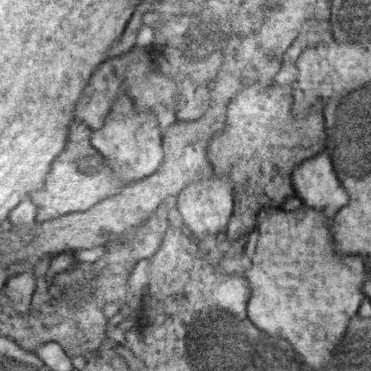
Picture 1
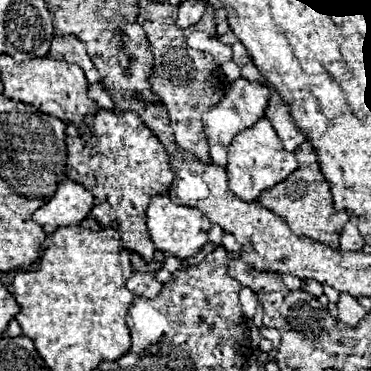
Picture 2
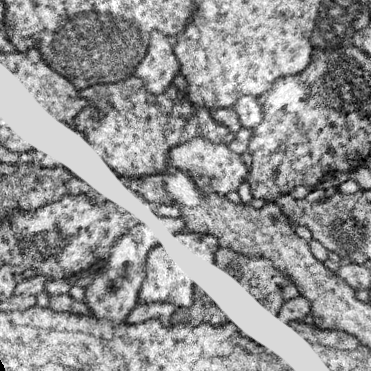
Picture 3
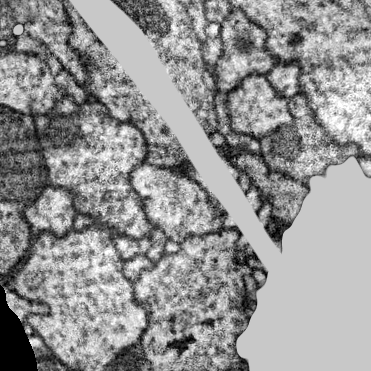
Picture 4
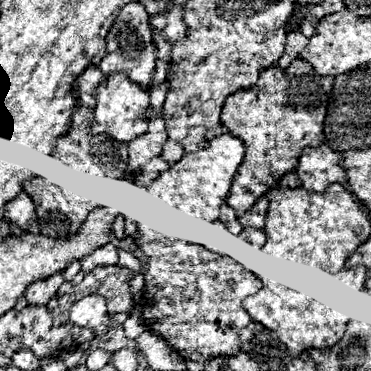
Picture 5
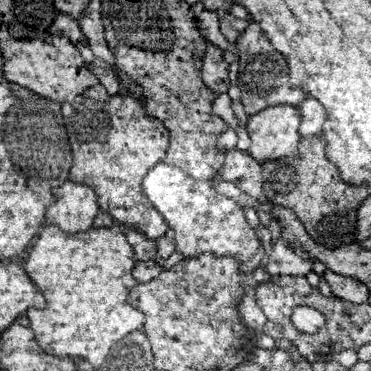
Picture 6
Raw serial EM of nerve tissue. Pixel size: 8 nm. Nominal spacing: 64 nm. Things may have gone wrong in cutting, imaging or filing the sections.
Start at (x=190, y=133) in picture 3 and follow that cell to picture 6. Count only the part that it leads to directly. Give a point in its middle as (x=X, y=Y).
(x=112, y=142)

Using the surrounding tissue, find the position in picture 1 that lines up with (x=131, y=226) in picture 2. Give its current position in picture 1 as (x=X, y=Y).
(x=248, y=201)

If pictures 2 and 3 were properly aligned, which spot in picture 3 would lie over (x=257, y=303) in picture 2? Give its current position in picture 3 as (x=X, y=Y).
(x=313, y=197)

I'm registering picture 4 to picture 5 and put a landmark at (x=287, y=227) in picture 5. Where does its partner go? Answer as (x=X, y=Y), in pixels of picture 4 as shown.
(x=98, y=263)

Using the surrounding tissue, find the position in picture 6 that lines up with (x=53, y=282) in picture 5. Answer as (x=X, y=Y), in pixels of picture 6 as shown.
(x=340, y=287)

